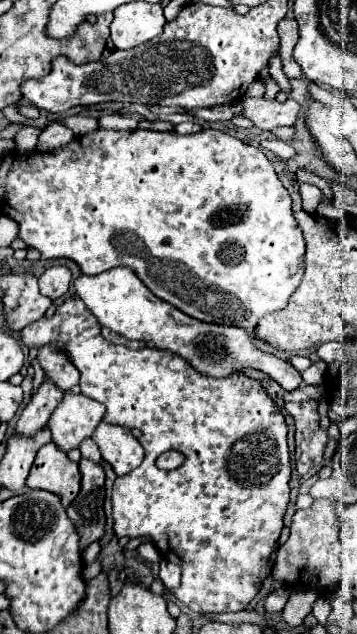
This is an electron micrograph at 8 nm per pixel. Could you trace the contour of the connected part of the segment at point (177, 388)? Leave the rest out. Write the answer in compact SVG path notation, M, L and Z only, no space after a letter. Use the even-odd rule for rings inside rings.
M78 297L60 303L52 317L44 315L26 325L18 333L18 339L28 349L56 343L80 371L78 385L82 395L106 407L104 421L142 431L138 439L146 451L142 465L114 481L114 533L130 539L148 535L162 559L180 565L182 581L178 589L172 589L172 595L188 609L196 613L246 609L274 567L272 553L278 547L284 525L282 517L288 505L288 481L292 473L286 445L288 427L266 389L244 373L232 373L222 379L194 373L194 369L172 351L114 345L100 335L96 317L92 317ZM170 449L182 453L184 463L174 471L162 471L156 467L156 457Z

